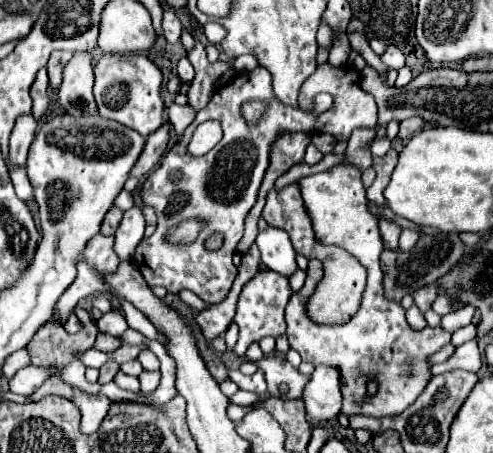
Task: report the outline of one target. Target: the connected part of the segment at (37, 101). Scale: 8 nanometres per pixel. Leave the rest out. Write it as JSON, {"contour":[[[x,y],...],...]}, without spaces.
{"contour":[[[43,68],[43,70],[39,70],[37,72],[37,78],[35,78],[35,82],[33,82],[33,86],[31,86],[31,100],[33,100],[33,110],[31,110],[31,114],[39,120],[43,114],[45,114],[45,110],[47,110],[47,86],[49,86],[49,82],[47,82],[47,70]]]}

